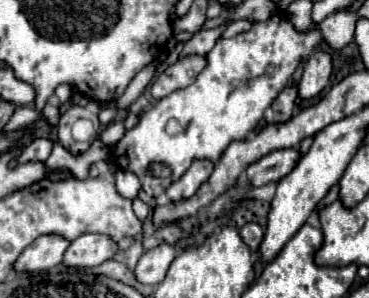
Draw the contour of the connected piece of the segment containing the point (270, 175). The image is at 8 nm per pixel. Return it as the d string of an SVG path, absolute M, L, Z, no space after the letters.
M286 148L286 150L274 150L260 160L252 162L246 168L248 180L252 186L264 186L270 182L278 182L280 178L288 176L292 168L298 164L302 154L296 148Z

